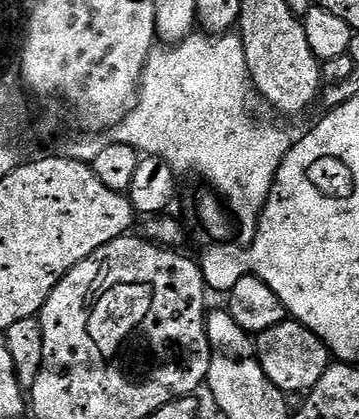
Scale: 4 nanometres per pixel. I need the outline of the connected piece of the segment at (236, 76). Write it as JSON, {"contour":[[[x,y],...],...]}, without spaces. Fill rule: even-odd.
{"contour":[[[194,35],[188,37],[186,41],[180,42],[176,47],[158,48],[149,56],[149,62],[145,65],[145,74],[141,76],[141,95],[139,98],[139,107],[130,111],[127,119],[121,122],[116,129],[112,130],[111,137],[113,141],[118,141],[124,145],[130,145],[132,149],[137,150],[138,154],[158,157],[163,159],[172,169],[177,170],[178,174],[193,172],[197,177],[206,177],[213,184],[212,192],[220,197],[222,202],[231,210],[232,220],[241,228],[240,240],[245,243],[252,242],[257,234],[257,224],[261,219],[261,212],[271,195],[271,187],[277,178],[279,167],[283,159],[289,153],[291,137],[288,137],[283,130],[277,125],[272,125],[265,117],[257,114],[257,101],[259,94],[253,88],[253,80],[247,67],[247,55],[241,46],[240,36],[237,35]]]}

